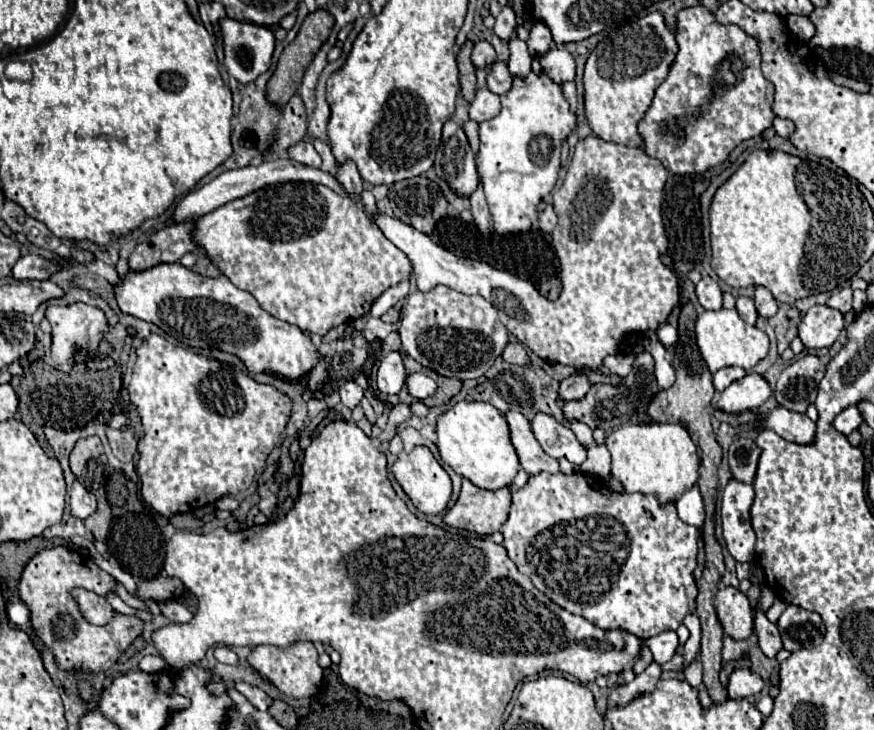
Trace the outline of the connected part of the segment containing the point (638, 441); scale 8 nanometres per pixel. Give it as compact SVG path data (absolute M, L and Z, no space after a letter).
M624 425L606 437L606 447L612 455L610 473L624 485L626 493L650 493L656 495L660 505L666 505L696 485L700 459L696 455L694 441L682 425Z

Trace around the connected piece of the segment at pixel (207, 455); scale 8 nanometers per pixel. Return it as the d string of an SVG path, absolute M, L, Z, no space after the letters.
M150 335L138 347L136 355L138 359L128 385L128 395L132 405L136 405L144 427L144 437L138 441L140 459L136 463L142 499L162 517L172 517L214 503L224 495L246 491L252 485L254 475L264 469L270 451L282 439L290 419L290 399L272 385L256 383L246 373L232 369L214 357L204 357L186 347L172 345L160 335Z

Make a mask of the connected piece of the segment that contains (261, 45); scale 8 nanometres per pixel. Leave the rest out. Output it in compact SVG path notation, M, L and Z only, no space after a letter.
M220 19L222 37L224 37L224 65L228 73L240 81L240 83L252 83L262 73L270 69L270 59L274 53L274 33L268 27L260 27L256 23L248 21L236 21L236 19Z

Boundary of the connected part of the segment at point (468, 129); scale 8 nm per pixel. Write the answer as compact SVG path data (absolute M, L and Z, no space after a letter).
M466 121L462 127L464 127L464 133L468 135L470 147L472 147L474 153L476 153L476 151L478 151L478 145L480 145L480 139L478 139L478 123L476 123L476 121Z

